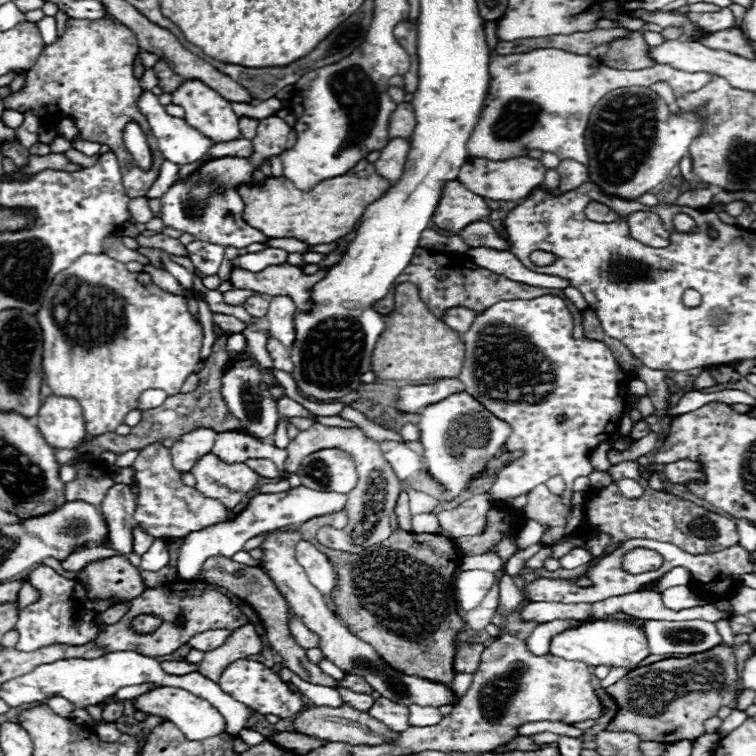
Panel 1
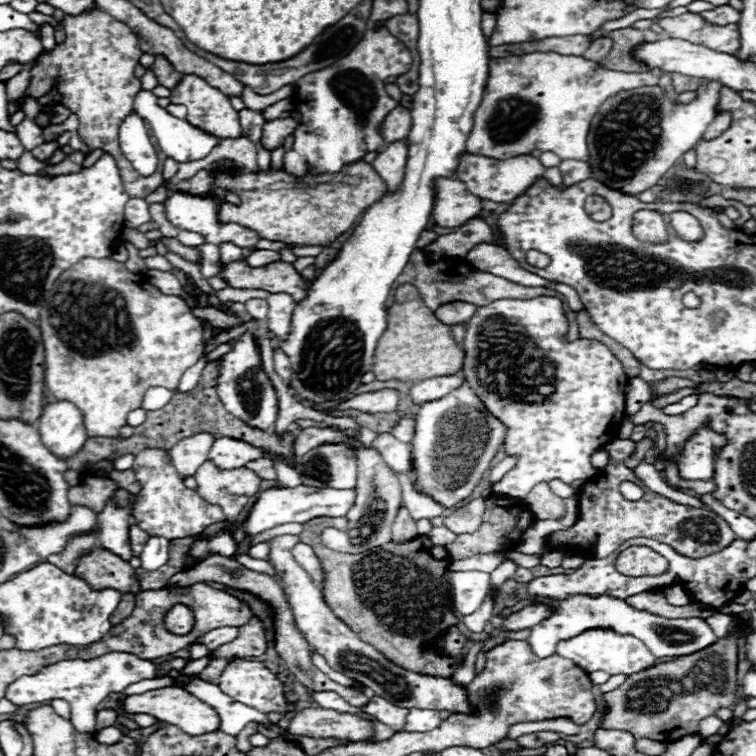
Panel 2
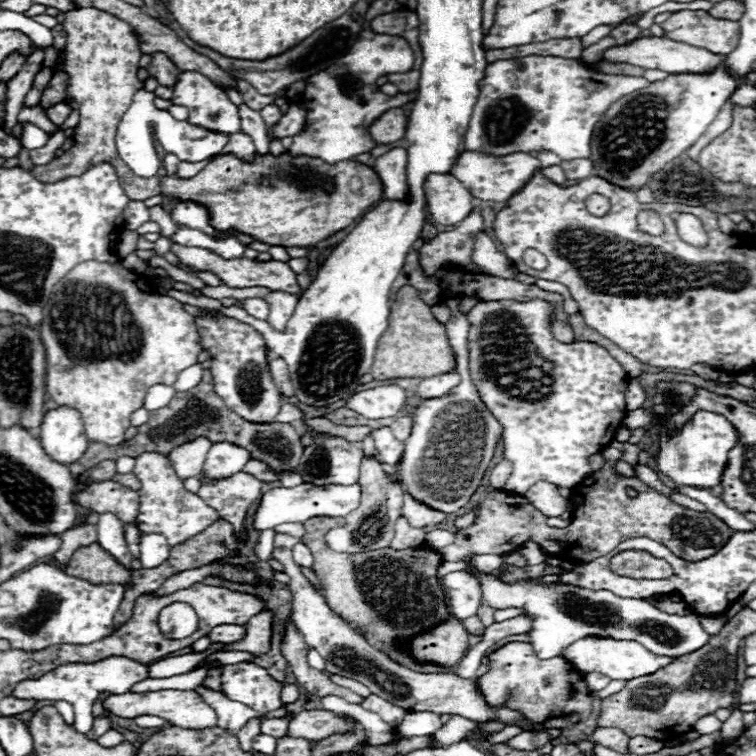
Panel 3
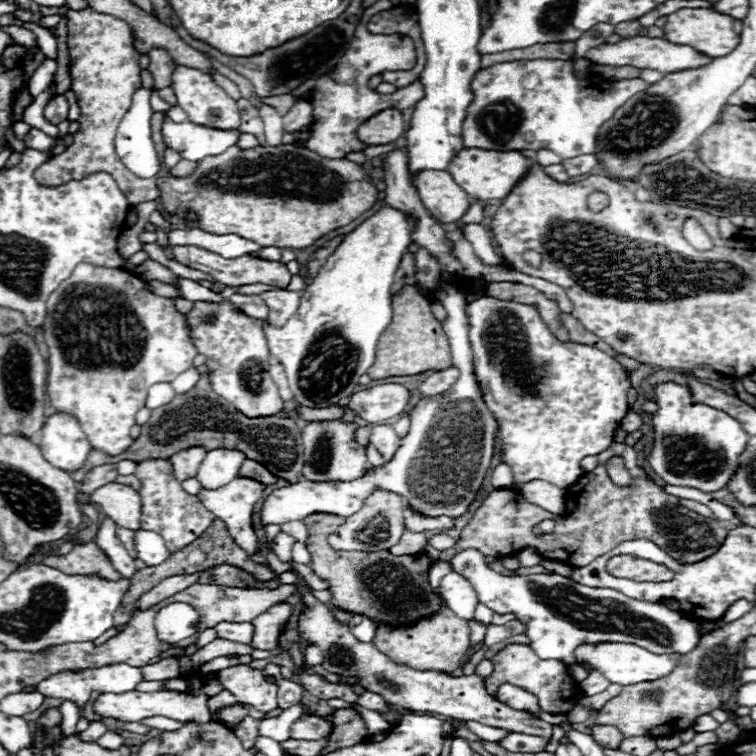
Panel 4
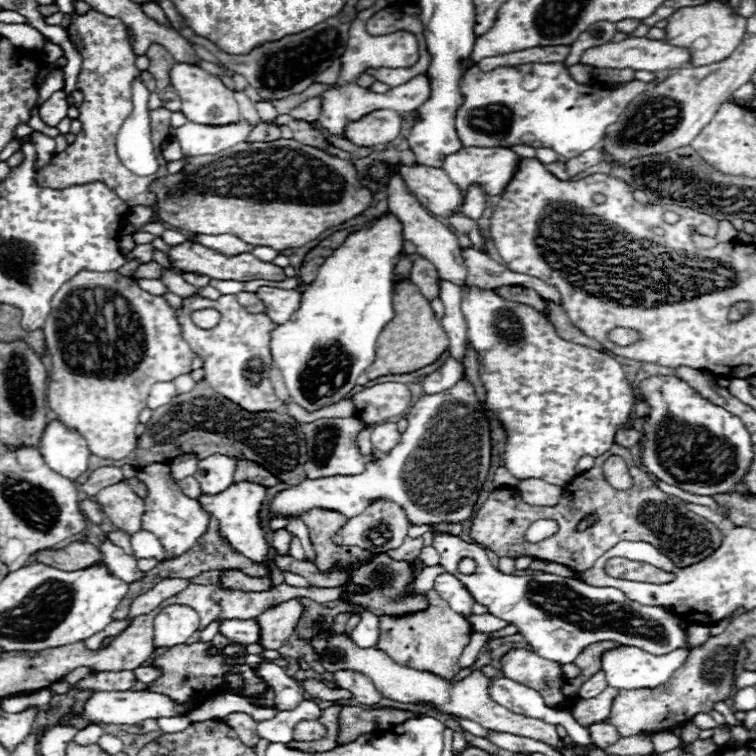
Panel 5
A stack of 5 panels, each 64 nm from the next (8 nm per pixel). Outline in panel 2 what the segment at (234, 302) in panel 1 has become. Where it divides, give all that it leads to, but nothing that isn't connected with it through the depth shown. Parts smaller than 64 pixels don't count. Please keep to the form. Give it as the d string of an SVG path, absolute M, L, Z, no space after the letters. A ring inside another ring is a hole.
M226 288L222 292L218 292L222 302L246 302L250 298L268 298L270 294L266 290L242 290L242 288Z

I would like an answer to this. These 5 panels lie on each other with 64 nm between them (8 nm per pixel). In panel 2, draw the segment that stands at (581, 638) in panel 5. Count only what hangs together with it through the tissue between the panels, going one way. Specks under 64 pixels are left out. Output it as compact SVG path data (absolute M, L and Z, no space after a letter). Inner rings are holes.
M445 526L434 527L427 536L432 540L433 544L445 546L445 543L452 543L453 537L457 535L448 530ZM576 596L576 598L564 600L564 602L546 600L544 604L554 604L560 610L556 610L556 614L552 614L552 618L548 618L542 624L536 624L532 628L528 644L538 658L556 654L556 642L560 642L564 638L572 638L572 634L580 634L580 630L590 630L592 626L612 626L614 630L620 630L620 634L636 634L636 638L640 638L648 646L648 650L652 654L656 654L656 658L662 658L662 656L676 658L676 656L694 654L698 650L712 646L718 640L716 634L712 632L710 624L706 624L706 620L702 620L702 618L668 620L668 618L632 610L624 600L618 600L612 596L600 596L600 598Z

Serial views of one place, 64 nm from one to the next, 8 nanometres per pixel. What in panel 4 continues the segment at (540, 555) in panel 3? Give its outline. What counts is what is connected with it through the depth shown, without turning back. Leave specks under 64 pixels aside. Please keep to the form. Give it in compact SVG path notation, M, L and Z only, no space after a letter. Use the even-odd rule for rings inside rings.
M524 548L518 552L518 558L520 558L520 566L536 566L540 564L544 558L536 552L536 548Z

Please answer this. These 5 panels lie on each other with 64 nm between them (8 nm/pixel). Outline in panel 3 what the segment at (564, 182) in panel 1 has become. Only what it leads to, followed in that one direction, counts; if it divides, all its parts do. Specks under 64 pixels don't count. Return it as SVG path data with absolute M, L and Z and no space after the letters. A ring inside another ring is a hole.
M578 158L578 160L564 160L560 162L560 168L564 170L566 174L566 180L584 180L584 178L590 178L592 176L592 160L588 158Z

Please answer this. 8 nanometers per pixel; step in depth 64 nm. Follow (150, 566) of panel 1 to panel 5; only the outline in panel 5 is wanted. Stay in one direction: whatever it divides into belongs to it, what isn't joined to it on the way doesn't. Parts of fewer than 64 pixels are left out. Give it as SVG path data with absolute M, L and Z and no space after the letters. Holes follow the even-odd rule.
M140 530L140 532L132 534L130 542L132 542L134 558L154 558L158 562L168 558L162 544L160 544L160 540L154 534L150 534L148 530Z

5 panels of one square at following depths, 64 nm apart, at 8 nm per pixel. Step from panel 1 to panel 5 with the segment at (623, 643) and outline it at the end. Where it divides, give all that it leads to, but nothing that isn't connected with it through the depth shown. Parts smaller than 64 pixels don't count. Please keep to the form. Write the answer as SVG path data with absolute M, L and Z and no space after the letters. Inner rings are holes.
M692 626L692 646L688 650L674 650L672 654L654 656L654 654L648 654L646 650L636 650L636 646L612 648L612 650L608 650L600 656L602 658L602 670L606 674L606 682L608 682L608 686L616 686L620 690L634 690L634 688L640 688L640 686L656 688L660 684L668 682L668 678L684 664L688 652L692 648L704 644L706 638L710 638L710 628L708 626Z

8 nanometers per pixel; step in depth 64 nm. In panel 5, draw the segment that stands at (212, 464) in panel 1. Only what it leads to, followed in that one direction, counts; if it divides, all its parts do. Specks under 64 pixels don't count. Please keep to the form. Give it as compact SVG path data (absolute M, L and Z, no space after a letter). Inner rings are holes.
M238 482L238 484L232 484L228 486L226 490L222 490L222 494L202 494L198 500L200 504L204 506L204 510L208 510L214 518L218 518L220 522L220 534L224 534L224 538L228 540L228 544L248 556L250 560L258 562L258 564L266 564L268 562L268 544L266 544L266 538L264 538L264 530L260 526L260 508L262 508L262 502L264 502L264 496L266 496L266 488L264 486L258 486L254 482Z

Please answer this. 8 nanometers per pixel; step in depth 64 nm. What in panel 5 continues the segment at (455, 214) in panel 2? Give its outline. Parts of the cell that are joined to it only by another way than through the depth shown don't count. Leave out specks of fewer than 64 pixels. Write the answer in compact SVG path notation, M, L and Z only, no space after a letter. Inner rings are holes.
M400 166L398 168L400 176L404 178L408 190L416 194L422 206L426 206L434 216L450 218L454 212L460 212L462 202L464 202L464 192L450 180L448 174L444 174L442 168L426 168L426 166Z

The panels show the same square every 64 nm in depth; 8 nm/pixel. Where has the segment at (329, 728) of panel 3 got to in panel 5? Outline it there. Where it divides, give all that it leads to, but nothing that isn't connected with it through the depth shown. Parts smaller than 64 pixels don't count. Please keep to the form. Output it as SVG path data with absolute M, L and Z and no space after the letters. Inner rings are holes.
M300 720L294 726L294 740L312 742L312 740L320 740L324 734L326 734L326 726L320 724L318 720Z

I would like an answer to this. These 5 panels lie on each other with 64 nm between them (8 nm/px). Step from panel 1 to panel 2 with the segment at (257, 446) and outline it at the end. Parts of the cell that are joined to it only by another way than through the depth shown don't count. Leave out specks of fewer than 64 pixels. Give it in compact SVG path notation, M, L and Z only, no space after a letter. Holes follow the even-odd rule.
M218 438L212 444L212 450L208 454L208 458L212 462L216 462L216 466L220 468L236 468L236 466L246 466L246 462L250 460L258 460L260 456L264 456L264 452L244 440L236 440L236 438ZM282 456L274 458L274 466L276 466L276 470L278 470L278 480L282 482L282 486L286 486L286 488L296 488L296 486L302 484L302 482L300 482L300 474L298 474L296 470L292 470L288 464L284 464L284 458L282 458Z

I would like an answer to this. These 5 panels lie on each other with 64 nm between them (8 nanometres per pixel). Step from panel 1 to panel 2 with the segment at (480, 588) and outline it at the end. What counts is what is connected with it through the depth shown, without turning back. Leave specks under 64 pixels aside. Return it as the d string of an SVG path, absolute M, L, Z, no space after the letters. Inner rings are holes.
M476 570L450 572L448 582L452 590L454 610L458 616L466 616L478 610L490 590L490 574Z

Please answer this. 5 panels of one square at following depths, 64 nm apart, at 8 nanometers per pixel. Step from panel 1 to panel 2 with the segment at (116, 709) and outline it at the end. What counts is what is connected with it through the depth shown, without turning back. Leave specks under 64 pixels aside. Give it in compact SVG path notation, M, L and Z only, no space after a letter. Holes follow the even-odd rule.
M104 708L104 710L100 710L96 714L96 726L98 726L96 730L102 730L106 726L112 726L116 722L116 718L118 718L118 710L116 708Z

